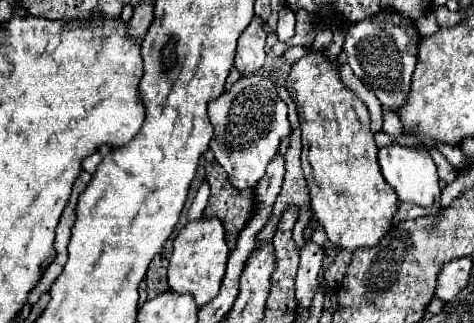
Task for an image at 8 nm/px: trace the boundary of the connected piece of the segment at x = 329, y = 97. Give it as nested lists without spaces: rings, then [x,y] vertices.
[[[325,51],[307,53],[301,57],[293,67],[285,81],[285,87],[289,91],[289,97],[297,105],[299,121],[301,121],[301,133],[303,133],[303,173],[307,179],[309,195],[311,195],[311,207],[315,213],[315,219],[325,229],[331,243],[339,245],[341,249],[355,251],[357,247],[373,247],[381,241],[381,237],[391,229],[391,219],[397,211],[397,193],[385,183],[379,163],[377,163],[377,147],[373,133],[369,131],[369,111],[365,103],[343,85],[339,77],[339,61],[327,59]]]

